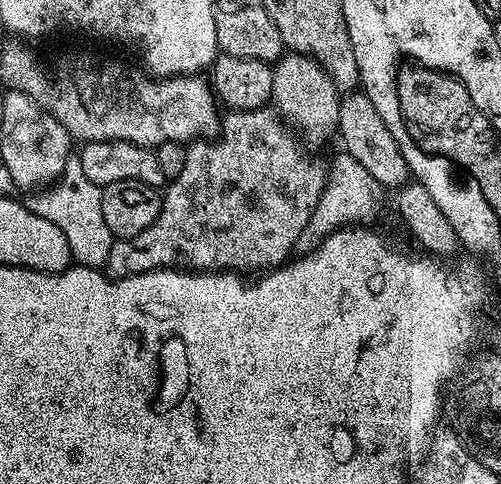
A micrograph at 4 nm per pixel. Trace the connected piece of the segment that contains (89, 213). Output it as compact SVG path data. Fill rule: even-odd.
M77 156L67 159L63 175L46 188L40 188L26 199L26 206L37 216L45 216L49 224L57 224L61 228L61 236L69 240L69 252L72 263L81 266L106 267L109 260L109 248L113 235L109 232L109 224L105 224L105 216L101 213L102 189L85 176L81 169L81 160Z

